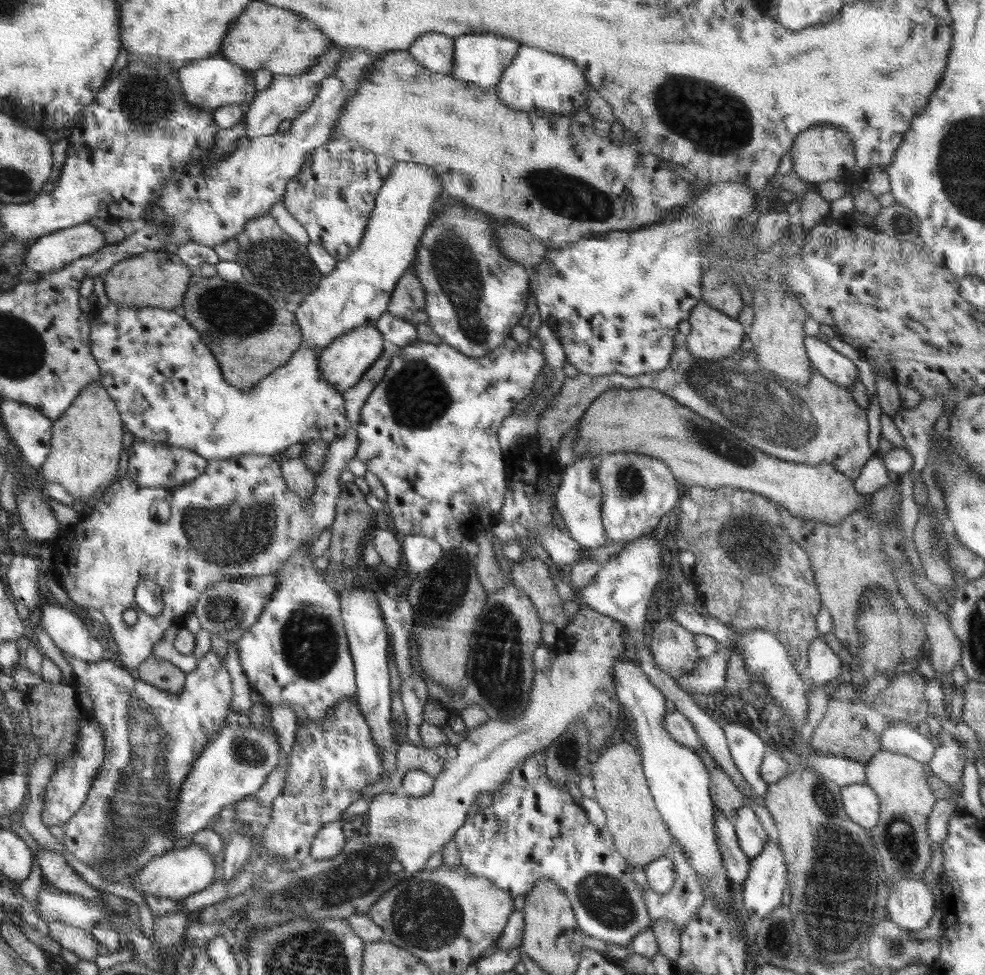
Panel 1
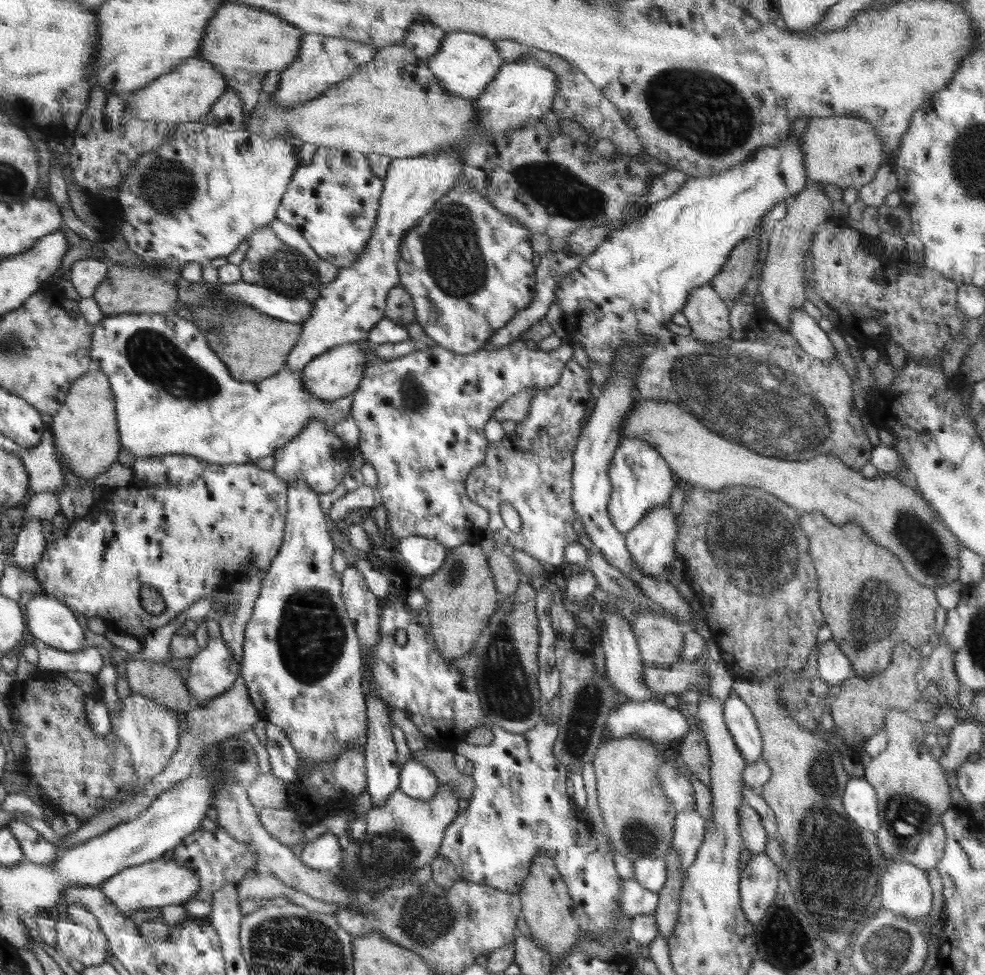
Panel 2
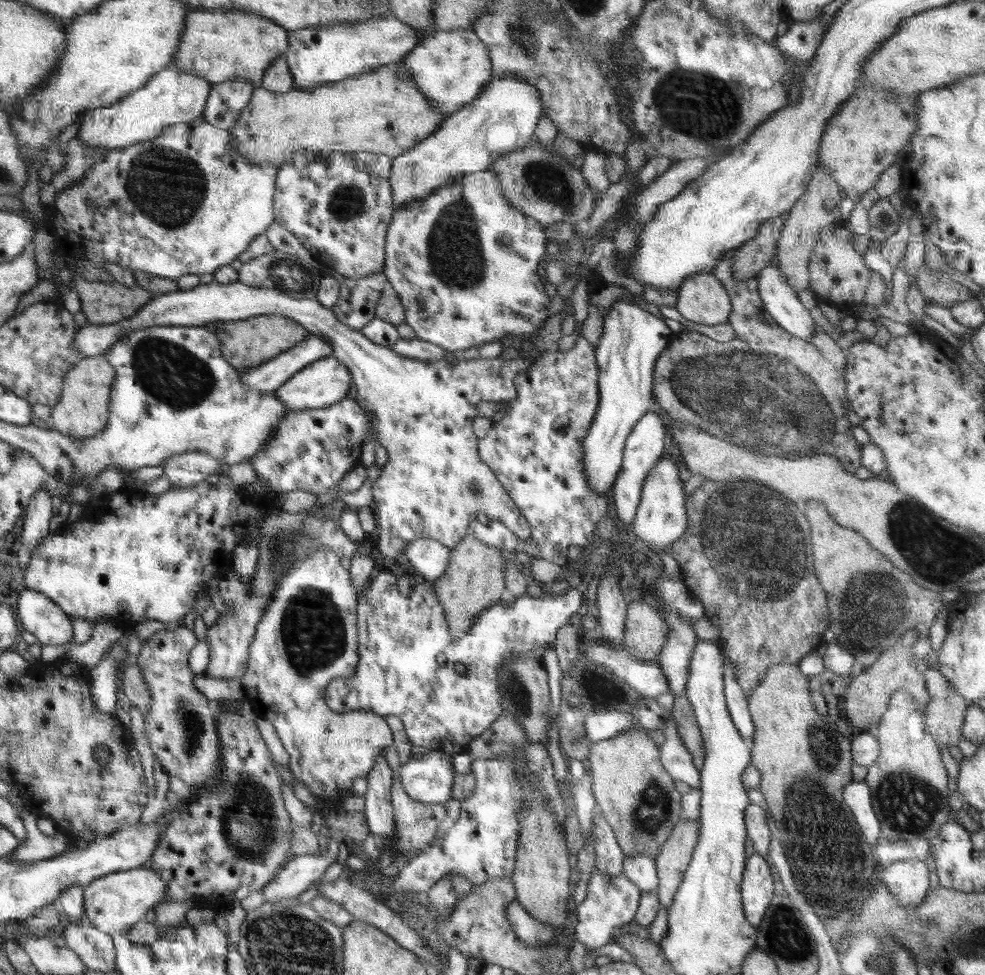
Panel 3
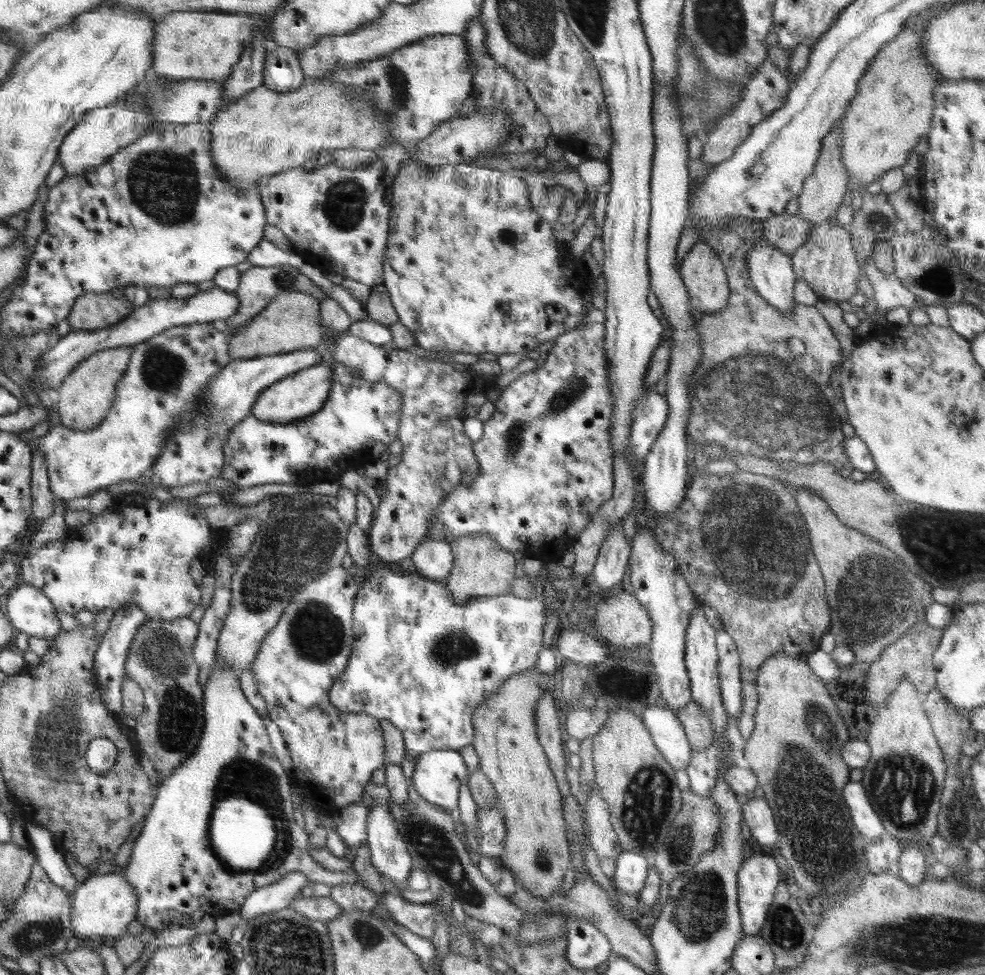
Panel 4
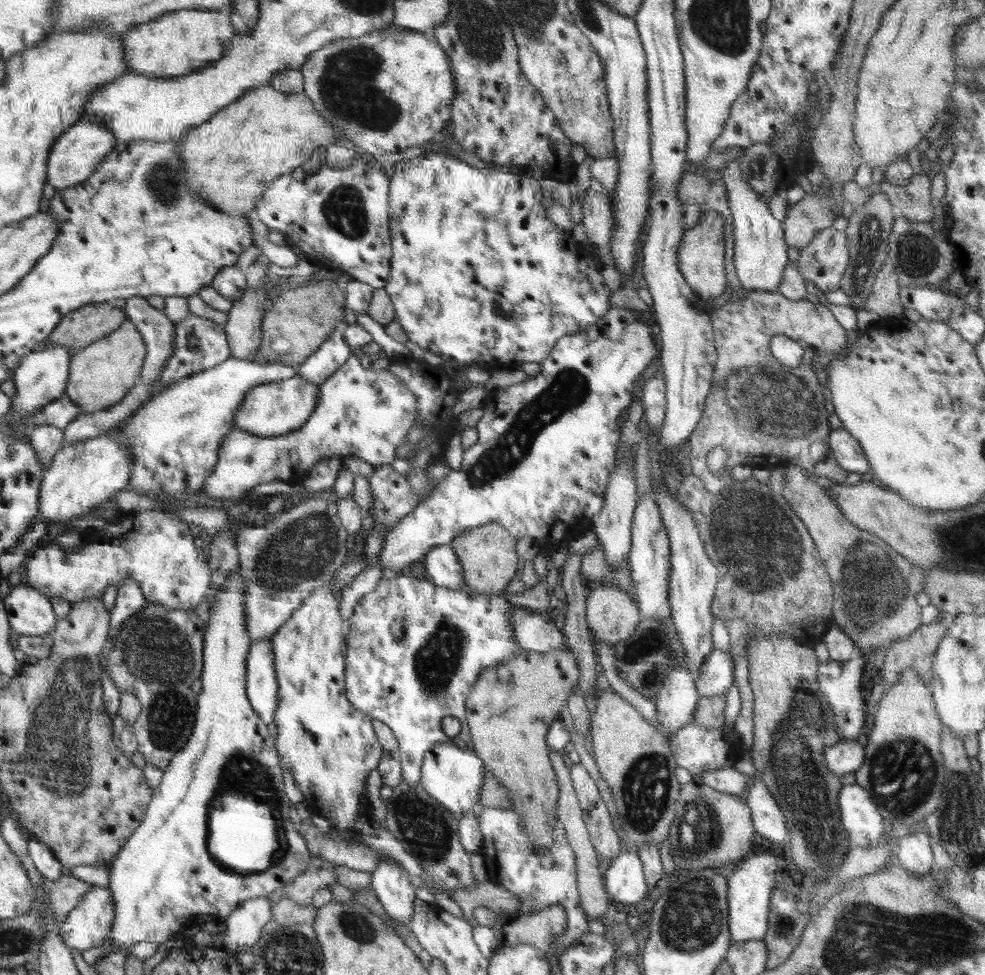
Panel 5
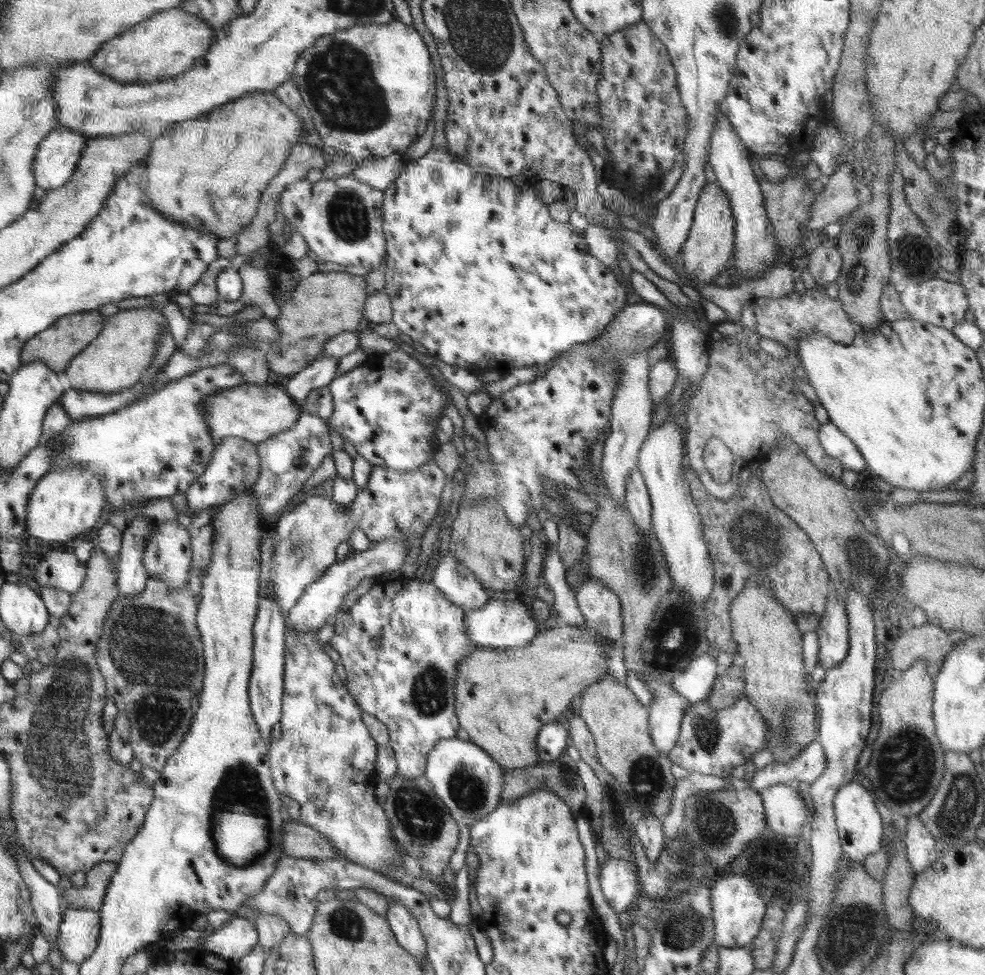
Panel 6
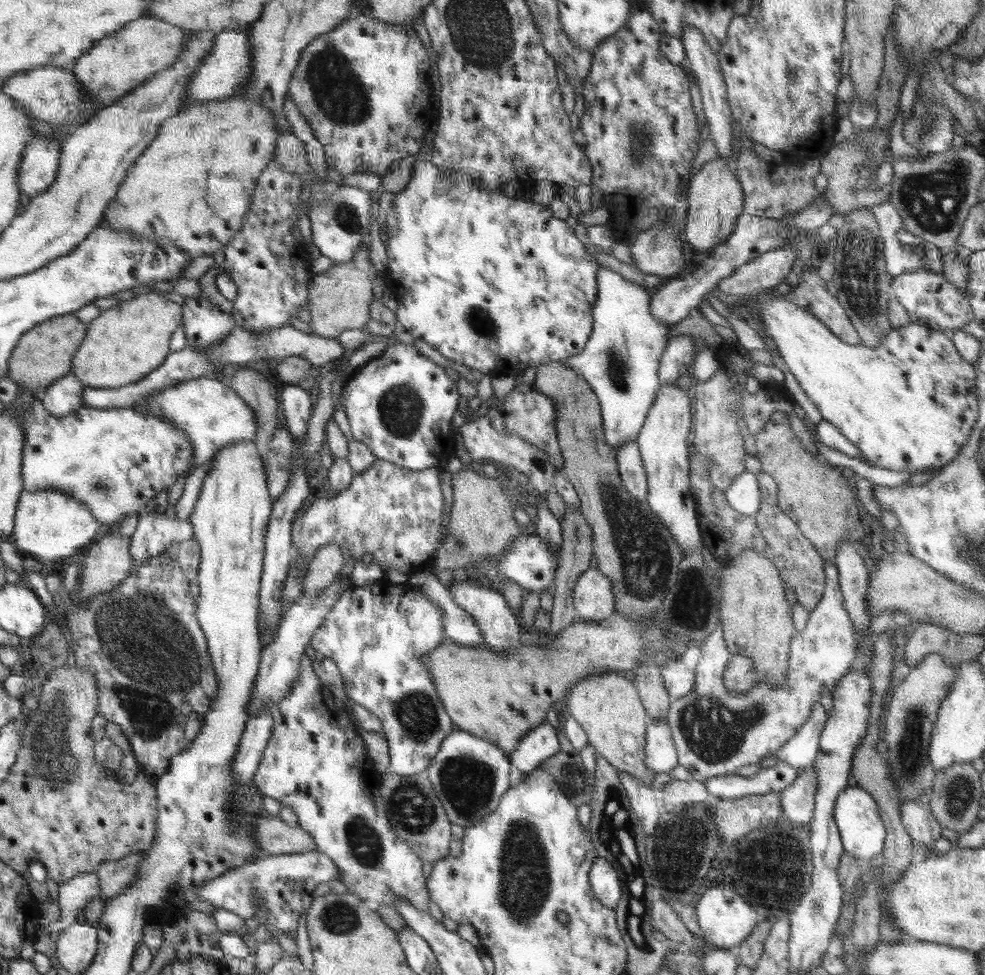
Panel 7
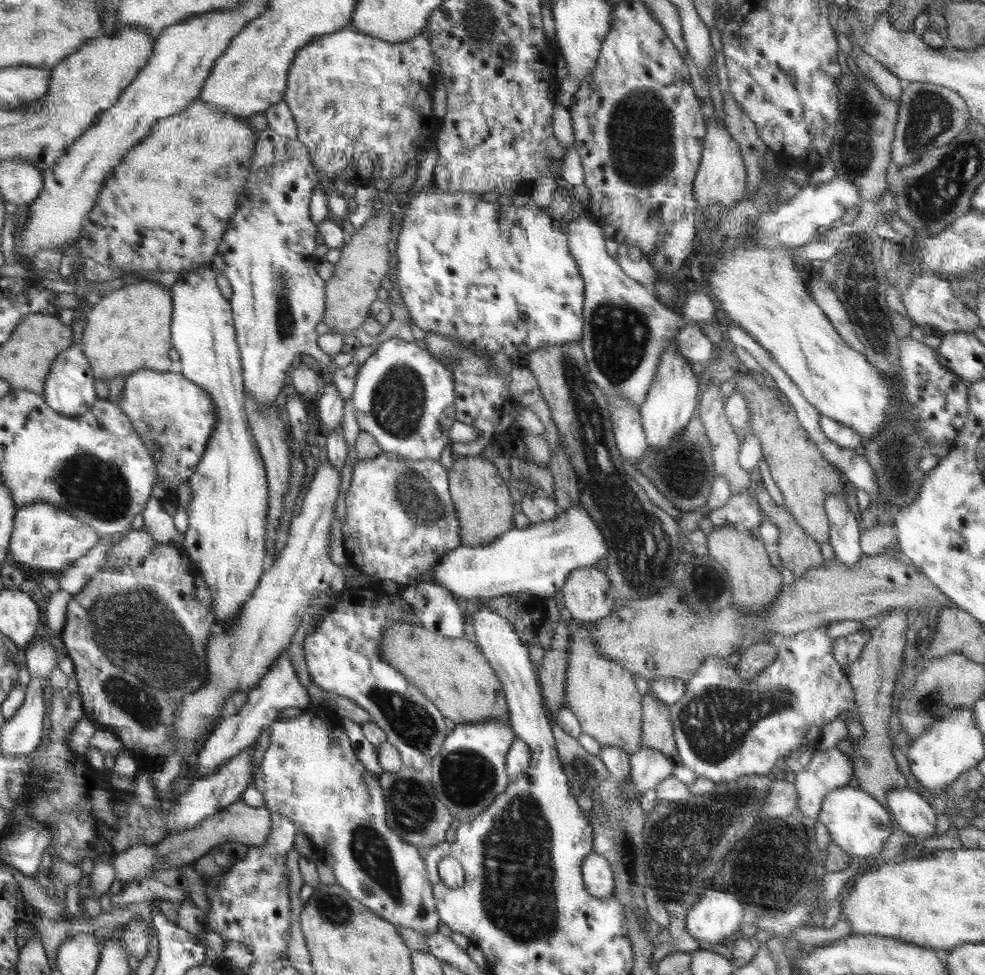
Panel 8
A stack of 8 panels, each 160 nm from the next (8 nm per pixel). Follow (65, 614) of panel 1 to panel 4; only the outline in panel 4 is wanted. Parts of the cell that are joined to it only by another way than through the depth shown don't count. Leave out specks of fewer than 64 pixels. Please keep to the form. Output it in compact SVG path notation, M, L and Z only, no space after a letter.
M21 583L6 598L7 615L17 631L46 640L60 636L53 602L39 588Z

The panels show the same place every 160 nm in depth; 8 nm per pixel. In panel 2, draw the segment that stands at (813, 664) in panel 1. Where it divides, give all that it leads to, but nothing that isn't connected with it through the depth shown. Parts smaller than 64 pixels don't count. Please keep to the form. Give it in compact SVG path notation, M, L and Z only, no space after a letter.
M833 639L818 643L818 648L818 678L837 687L846 678L852 676L851 663Z

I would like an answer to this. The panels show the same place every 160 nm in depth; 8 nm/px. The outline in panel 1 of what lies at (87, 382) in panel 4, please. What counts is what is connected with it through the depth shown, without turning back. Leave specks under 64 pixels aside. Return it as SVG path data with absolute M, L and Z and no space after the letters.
M101 381L84 390L66 414L54 422L51 455L40 468L47 482L61 484L75 499L82 500L92 498L100 486L112 484L122 448L122 414L114 404Z

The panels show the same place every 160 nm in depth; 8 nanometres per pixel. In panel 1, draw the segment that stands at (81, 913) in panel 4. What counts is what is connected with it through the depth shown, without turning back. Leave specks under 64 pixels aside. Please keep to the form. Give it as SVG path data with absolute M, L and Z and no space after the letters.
M186 841L179 848L151 859L151 863L144 867L142 872L134 876L136 884L132 884L132 887L138 893L182 901L204 891L204 888L208 888L208 886L215 883L216 878L219 876L219 860L211 856L210 849Z

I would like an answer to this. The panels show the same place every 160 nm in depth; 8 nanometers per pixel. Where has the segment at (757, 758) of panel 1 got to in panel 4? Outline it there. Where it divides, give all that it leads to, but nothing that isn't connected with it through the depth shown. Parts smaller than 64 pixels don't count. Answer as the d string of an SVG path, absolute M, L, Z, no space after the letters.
M724 629L716 630L715 639L722 704L727 714L737 720L743 709L739 652L732 637Z

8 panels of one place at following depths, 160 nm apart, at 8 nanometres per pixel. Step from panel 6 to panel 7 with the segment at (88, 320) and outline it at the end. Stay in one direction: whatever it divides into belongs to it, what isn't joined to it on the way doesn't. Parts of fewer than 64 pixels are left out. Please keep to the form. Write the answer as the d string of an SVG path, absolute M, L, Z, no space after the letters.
M72 313L48 319L48 324L40 324L40 328L31 329L32 332L28 332L24 340L20 340L20 348L16 348L16 356L12 356L12 372L8 372L8 376L13 377L18 386L27 386L36 394L36 398L41 400L46 388L71 370L75 352L83 344L89 328Z

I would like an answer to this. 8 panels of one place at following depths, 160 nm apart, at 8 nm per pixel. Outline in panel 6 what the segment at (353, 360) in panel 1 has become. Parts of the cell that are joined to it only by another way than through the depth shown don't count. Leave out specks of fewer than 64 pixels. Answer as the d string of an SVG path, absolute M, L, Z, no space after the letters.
M244 384L236 388L228 388L226 392L216 392L208 400L208 425L214 435L214 443L218 447L227 437L236 437L252 442L254 445L263 443L280 432L288 431L300 422L303 408L286 388L276 384L262 387Z

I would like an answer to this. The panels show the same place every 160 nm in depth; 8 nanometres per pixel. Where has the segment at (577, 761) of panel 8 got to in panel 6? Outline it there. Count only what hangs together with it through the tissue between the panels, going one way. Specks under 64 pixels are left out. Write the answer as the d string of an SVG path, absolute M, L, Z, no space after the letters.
M564 751L556 760L538 763L534 767L524 767L504 770L504 786L502 787L501 800L509 803L515 801L520 795L524 795L529 789L546 789L556 793L576 814L583 813L586 800L585 786L580 778L577 764L570 755Z

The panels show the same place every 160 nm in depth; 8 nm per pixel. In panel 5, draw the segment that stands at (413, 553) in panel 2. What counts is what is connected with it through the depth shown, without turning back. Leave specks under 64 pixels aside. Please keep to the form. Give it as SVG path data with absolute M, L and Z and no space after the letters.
M448 543L432 547L424 559L427 576L436 586L466 590L463 568L454 549Z

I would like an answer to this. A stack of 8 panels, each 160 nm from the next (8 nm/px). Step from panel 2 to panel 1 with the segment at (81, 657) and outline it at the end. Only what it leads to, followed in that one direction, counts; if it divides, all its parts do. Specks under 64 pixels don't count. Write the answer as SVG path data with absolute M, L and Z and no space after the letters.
M207 652L198 661L198 668L185 676L183 691L168 693L140 678L132 678L110 660L85 661L63 653L74 672L69 684L78 693L82 719L95 720L105 738L106 755L94 779L87 799L70 820L49 831L70 850L82 863L91 867L108 884L132 887L134 876L144 870L151 859L183 845L180 836L175 836L175 808L180 800L182 786L190 775L195 760L210 745L210 740L228 722L234 696L234 683L224 661L214 652Z

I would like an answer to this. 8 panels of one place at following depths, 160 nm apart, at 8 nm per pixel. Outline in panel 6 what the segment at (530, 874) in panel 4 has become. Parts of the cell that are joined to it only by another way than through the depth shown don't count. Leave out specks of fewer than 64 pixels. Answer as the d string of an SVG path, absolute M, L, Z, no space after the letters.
M574 625L570 626L563 626L563 627L552 627L548 629L544 629L539 632L538 635L536 635L527 645L521 646L521 647L504 647L501 649L488 649L488 648L480 648L476 649L471 655L465 656L460 662L460 666L458 666L458 674L455 676L455 713L459 722L459 726L464 728L466 732L469 734L469 738L473 743L476 743L478 746L481 746L501 767L502 769L515 769L515 768L521 768L523 769L524 767L534 767L538 763L541 763L542 760L539 759L539 752L537 752L537 746L536 746L536 739L537 739L537 734L539 733L539 730L544 726L545 724L548 723L553 723L556 721L556 717L559 714L563 713L570 713L570 708L571 708L571 702L576 698L576 696L581 696L583 693L583 690L587 687L590 686L591 684L594 684L596 681L600 680L600 678L603 678L606 676L606 662L605 661L605 656L603 655L603 642L610 641L610 643L614 643L614 640L608 640L606 637L603 637L602 635L599 635L596 631L587 631L584 627L577 627Z

